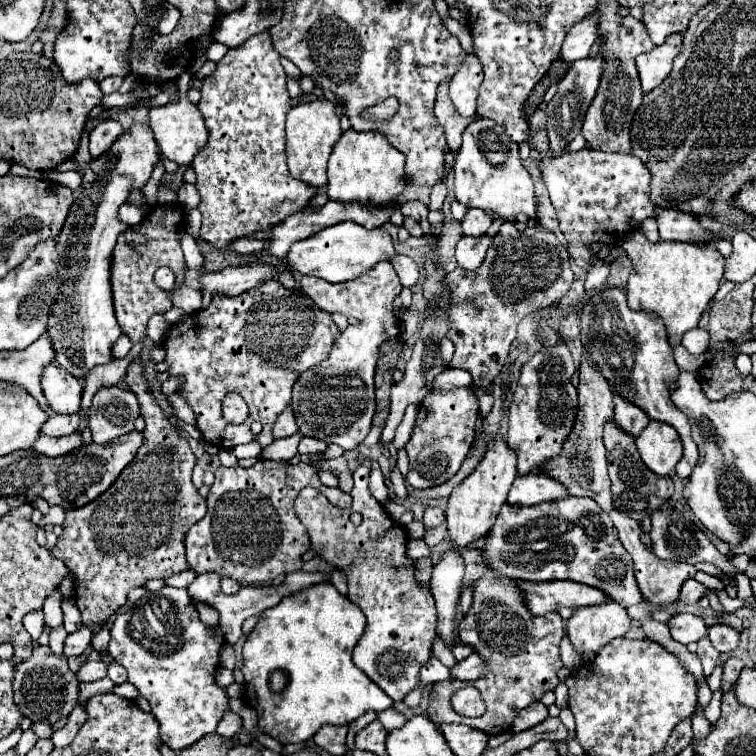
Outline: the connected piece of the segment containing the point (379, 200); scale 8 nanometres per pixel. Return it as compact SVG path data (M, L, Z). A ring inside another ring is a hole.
M347 129L333 145L327 169L327 195L333 201L359 201L383 205L395 201L405 189L405 155L397 151L379 131Z

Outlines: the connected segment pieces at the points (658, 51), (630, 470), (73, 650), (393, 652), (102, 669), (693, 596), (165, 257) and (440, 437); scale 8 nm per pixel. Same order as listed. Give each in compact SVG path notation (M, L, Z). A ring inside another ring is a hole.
M673 33L671 37L665 39L663 45L635 59L643 93L649 93L651 89L655 89L671 73L673 59L677 57L681 43L683 43L683 33Z
M609 421L605 425L603 441L605 441L607 452L607 467L615 509L641 521L643 517L651 515L661 503L665 503L673 495L673 481L671 481L671 477L661 477L661 475L655 475L653 471L649 471L637 453L635 437L617 429L617 425L613 421Z
M81 627L79 631L75 633L69 633L67 639L65 639L65 655L67 657L77 657L77 655L83 655L83 651L87 649L87 645L91 643L91 629L89 627Z
M359 467L355 471L355 487L353 487L353 503L349 509L339 509L327 501L323 493L313 487L305 487L295 499L295 513L301 523L307 527L311 535L311 547L317 549L317 555L341 571L345 571L349 579L349 601L361 607L367 617L365 631L353 649L353 663L365 671L365 675L377 683L393 701L401 701L409 691L415 689L419 681L419 669L431 657L431 645L437 629L437 611L433 609L433 597L427 589L423 589L415 581L415 565L405 555L405 531L397 525L385 511L383 505L369 493L369 467ZM351 513L361 513L361 525L353 525L349 521Z
M87 661L79 673L77 673L77 679L79 681L97 681L97 679L103 679L107 675L107 665L103 661Z
M689 579L683 583L681 593L679 593L679 601L681 603L697 603L703 595L707 593L707 587L695 579Z
M155 205L139 225L129 227L117 237L115 257L111 265L111 283L113 283L113 301L115 315L125 335L131 343L143 341L147 337L147 321L155 313L165 313L173 307L171 297L165 289L153 283L153 273L159 267L169 267L175 271L175 289L185 283L185 259L181 251L181 239L177 231L185 223L185 209L181 205Z
M471 387L453 389L453 391L429 391L429 395L419 405L417 425L405 451L409 455L409 473L407 483L413 489L429 489L449 481L461 467L473 439L477 423L479 401L473 395Z

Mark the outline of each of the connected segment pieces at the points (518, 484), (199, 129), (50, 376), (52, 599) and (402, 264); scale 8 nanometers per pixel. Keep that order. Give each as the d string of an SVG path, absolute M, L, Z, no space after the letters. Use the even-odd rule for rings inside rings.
M529 473L513 481L513 489L509 489L507 503L509 505L537 505L543 501L563 499L567 495L569 495L567 489L561 483L553 481L551 477Z
M187 69L177 79L176 84L179 89L179 101L171 101L167 105L161 107L151 107L149 109L149 125L155 133L157 145L161 149L161 155L169 161L175 161L177 165L189 165L193 161L193 157L207 145L207 127L203 123L203 117L197 109L197 105L193 105L187 99L187 91L191 81L191 71Z
M47 365L41 375L41 389L55 413L77 413L81 407L83 385L77 377L65 373L65 369Z
M58 590L46 599L43 605L44 622L46 625L56 627L63 624L62 599L63 596Z
M397 255L397 257L393 257L391 265L395 267L395 271L397 271L399 281L401 281L403 287L413 287L413 285L417 283L419 269L417 269L417 265L415 265L409 257L405 257L405 255Z

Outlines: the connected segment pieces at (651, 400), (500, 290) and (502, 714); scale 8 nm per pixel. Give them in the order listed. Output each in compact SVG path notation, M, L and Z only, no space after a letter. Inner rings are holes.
M607 287L595 291L583 303L579 339L591 355L591 363L595 363L601 369L605 381L611 385L615 393L619 393L629 403L645 411L649 419L669 423L677 429L683 441L683 457L677 463L675 471L679 477L691 475L691 469L695 467L699 453L697 445L691 439L691 425L687 417L671 401L671 389L675 387L679 369L673 359L673 347L667 341L663 321L653 313L629 309L625 289Z
M503 223L477 271L465 277L463 271L451 271L445 281L455 295L455 303L449 311L453 321L449 339L455 345L451 367L469 371L475 387L491 391L493 379L509 355L517 323L525 315L557 303L569 291L573 271L569 267L567 249L551 231L533 225L521 233L515 229L515 223Z
M489 569L475 583L471 611L459 623L459 639L481 655L487 665L487 673L475 681L447 680L434 683L427 715L437 725L465 723L487 735L507 733L521 709L539 701L543 693L553 691L559 685L557 673L563 667L559 641L563 633L563 619L557 613L533 617L521 601L521 591L517 589L517 583ZM467 685L474 686L483 695L483 701L487 705L483 717L461 717L451 709L453 693Z

